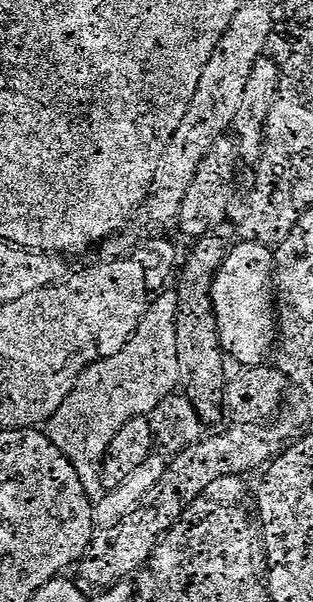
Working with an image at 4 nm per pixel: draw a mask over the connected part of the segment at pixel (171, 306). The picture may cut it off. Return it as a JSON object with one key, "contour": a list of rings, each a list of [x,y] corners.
{"contour":[[[172,297],[150,301],[139,328],[123,352],[85,369],[59,412],[49,417],[47,433],[51,444],[71,460],[75,472],[86,483],[100,479],[105,455],[115,434],[128,421],[152,414],[167,395],[178,389],[175,330],[176,301]]]}

